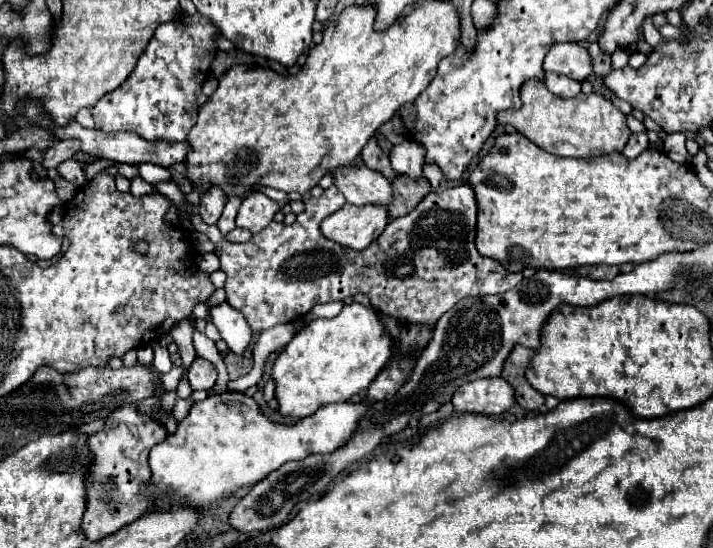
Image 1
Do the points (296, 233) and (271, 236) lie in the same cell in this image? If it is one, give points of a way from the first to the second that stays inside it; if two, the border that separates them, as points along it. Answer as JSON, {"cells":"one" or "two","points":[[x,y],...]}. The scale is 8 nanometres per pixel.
{"cells":"one","points":[[293,232],[275,242]]}

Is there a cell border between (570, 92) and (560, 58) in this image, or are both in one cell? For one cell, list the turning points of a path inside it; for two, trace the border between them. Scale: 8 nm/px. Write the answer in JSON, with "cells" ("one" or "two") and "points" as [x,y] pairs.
{"cells":"two","points":[[546,73],[562,74],[563,76],[573,78],[573,80],[578,80],[579,82],[582,82]]}

